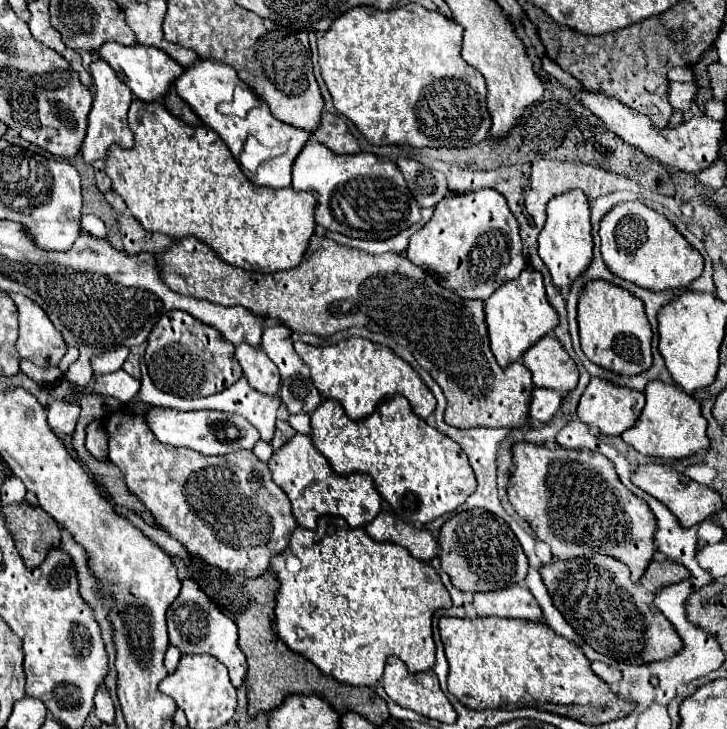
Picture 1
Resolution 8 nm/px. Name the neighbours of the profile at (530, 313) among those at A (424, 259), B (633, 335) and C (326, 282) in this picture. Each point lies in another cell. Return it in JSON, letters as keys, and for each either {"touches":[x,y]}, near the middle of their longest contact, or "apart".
{"A":{"touches":[507,282]},"B":"apart","C":{"touches":[489,342]}}

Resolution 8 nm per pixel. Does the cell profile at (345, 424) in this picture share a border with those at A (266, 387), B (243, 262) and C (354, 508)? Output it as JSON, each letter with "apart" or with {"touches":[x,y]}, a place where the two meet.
{"A":"apart","B":"apart","C":{"touches":[345,474]}}

